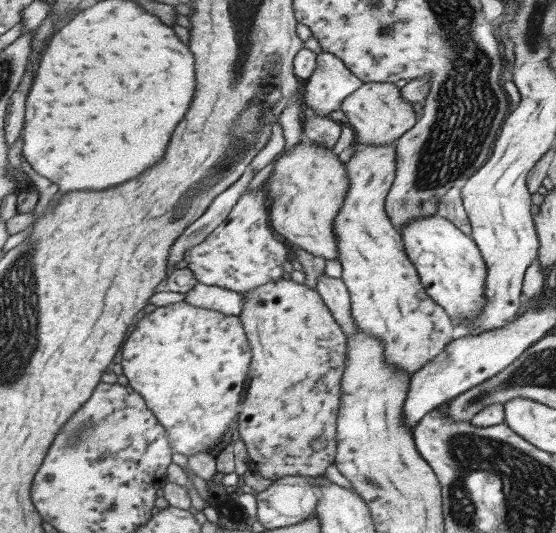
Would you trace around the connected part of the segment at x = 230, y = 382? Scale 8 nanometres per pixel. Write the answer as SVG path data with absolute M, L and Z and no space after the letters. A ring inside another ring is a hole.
M183 300L157 307L149 315L141 314L133 326L122 345L124 375L165 428L172 451L187 457L201 452L216 453L229 442L229 427L238 415L239 403L250 379L248 371L252 355L239 317L193 307Z

